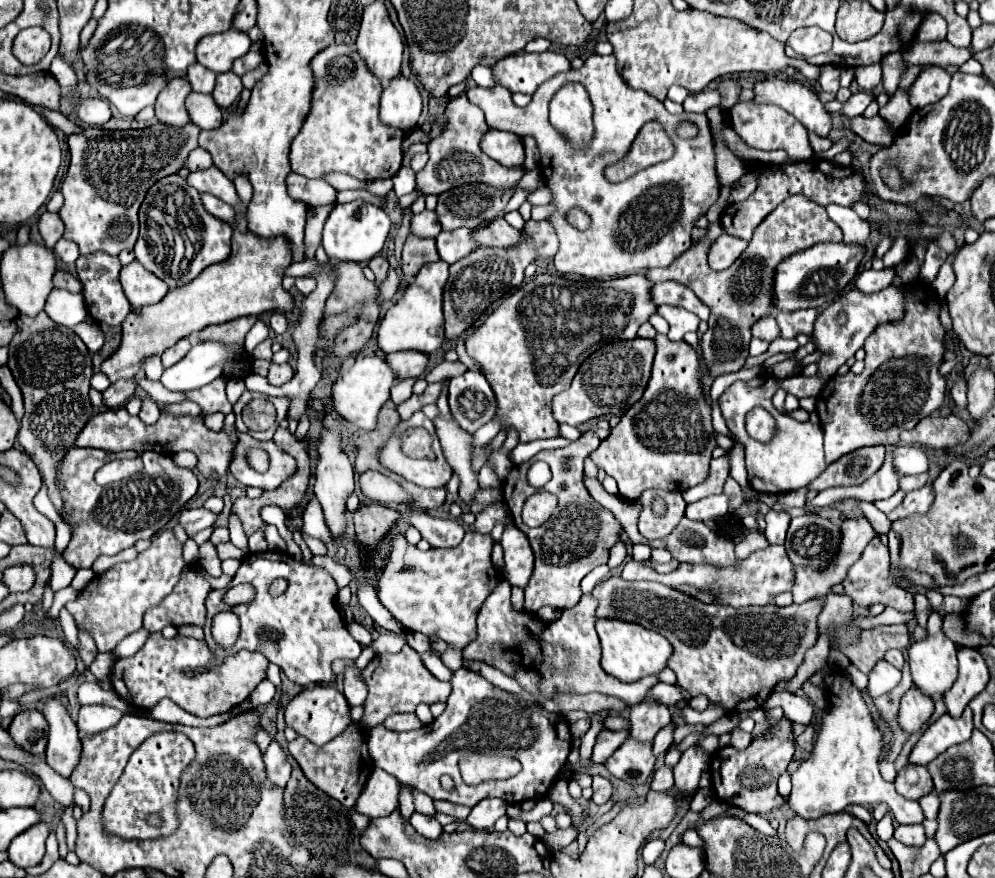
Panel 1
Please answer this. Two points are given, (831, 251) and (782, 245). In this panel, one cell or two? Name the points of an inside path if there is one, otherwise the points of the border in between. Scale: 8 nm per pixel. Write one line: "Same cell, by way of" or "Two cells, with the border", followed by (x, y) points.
Two cells, with the border (777, 311), (773, 303), (772, 286), (776, 266), (782, 260), (787, 259), (788, 256), (804, 251), (806, 248), (811, 248), (816, 244), (843, 241)

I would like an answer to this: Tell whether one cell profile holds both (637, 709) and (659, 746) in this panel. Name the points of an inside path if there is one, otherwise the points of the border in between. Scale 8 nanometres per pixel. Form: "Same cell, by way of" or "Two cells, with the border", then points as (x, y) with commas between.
Two cells, with the border (653, 743), (656, 734), (664, 726), (667, 726), (672, 721)

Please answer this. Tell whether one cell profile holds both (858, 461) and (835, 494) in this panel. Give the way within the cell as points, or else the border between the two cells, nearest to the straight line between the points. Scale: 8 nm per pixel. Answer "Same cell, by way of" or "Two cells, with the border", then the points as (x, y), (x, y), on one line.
Two cells, with the border (819, 491), (835, 487), (854, 487), (863, 484), (866, 480), (869, 480), (869, 477), (872, 477), (880, 470), (881, 465), (884, 465), (885, 455)

